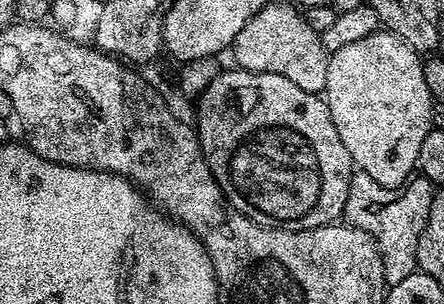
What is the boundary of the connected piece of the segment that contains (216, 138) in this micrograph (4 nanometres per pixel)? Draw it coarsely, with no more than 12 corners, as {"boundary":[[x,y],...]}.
{"boundary":[[217,72],[195,133],[260,226],[345,213],[355,167],[321,94]]}

